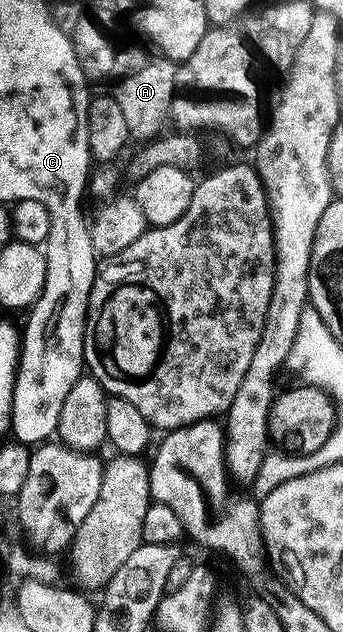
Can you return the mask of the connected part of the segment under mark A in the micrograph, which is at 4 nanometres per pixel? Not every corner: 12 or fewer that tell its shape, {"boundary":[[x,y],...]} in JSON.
{"boundary":[[121,48],[112,94],[131,140],[167,126],[176,64]]}

